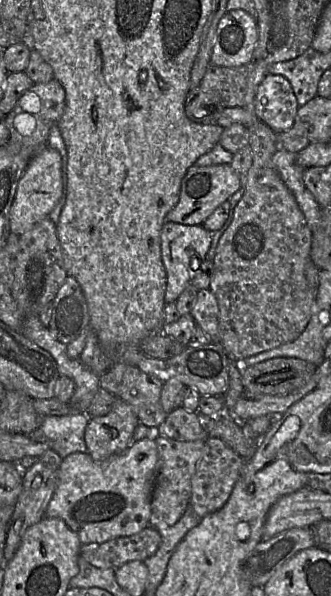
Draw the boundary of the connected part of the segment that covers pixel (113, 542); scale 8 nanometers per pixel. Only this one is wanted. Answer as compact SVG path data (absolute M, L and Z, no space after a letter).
M151 526L130 536L115 537L102 543L82 544L80 556L97 568L116 569L127 562L144 561L154 555L161 540L158 530Z

